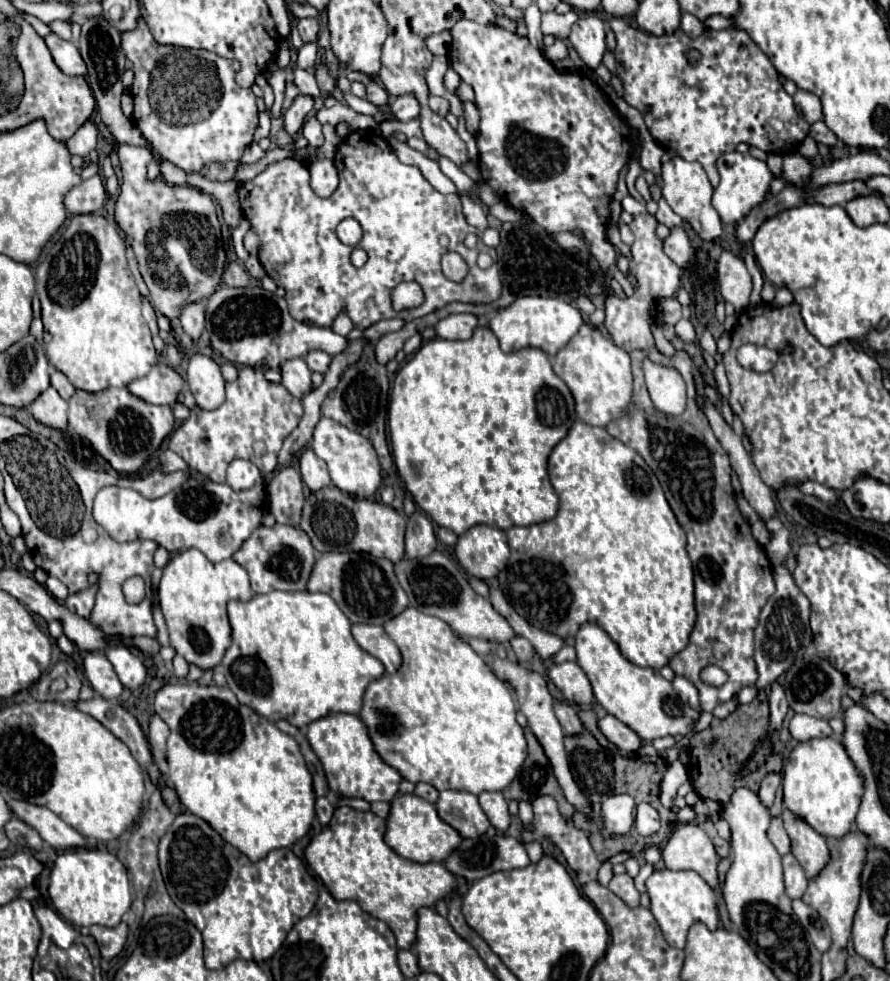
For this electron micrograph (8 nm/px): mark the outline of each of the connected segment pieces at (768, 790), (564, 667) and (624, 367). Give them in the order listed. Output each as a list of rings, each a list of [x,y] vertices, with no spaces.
[[[769,773],[769,775],[763,779],[761,789],[759,789],[757,795],[759,795],[761,803],[763,803],[767,809],[771,809],[773,799],[775,799],[775,791],[777,791],[779,785],[781,785],[781,775],[779,775],[779,773]]]
[[[553,663],[547,669],[547,677],[553,681],[553,685],[563,693],[565,701],[571,705],[589,705],[593,701],[593,689],[585,675],[585,671],[573,663]]]
[[[585,323],[579,333],[553,359],[553,371],[567,383],[575,399],[577,417],[589,425],[605,427],[611,419],[627,413],[633,399],[631,359],[621,347],[607,339],[597,327]]]

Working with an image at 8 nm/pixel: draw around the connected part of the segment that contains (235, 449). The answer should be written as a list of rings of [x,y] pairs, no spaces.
[[[249,367],[239,371],[237,381],[227,383],[225,393],[227,393],[227,397],[225,397],[223,405],[213,411],[205,411],[195,405],[191,409],[191,415],[169,435],[167,447],[171,451],[175,451],[189,467],[193,467],[201,475],[207,475],[215,483],[225,483],[225,469],[235,457],[253,461],[261,469],[263,475],[271,473],[277,465],[277,453],[279,453],[285,437],[297,427],[297,423],[303,415],[301,401],[297,397],[293,397],[281,383],[271,383],[271,381],[263,379],[261,371],[249,369]]]

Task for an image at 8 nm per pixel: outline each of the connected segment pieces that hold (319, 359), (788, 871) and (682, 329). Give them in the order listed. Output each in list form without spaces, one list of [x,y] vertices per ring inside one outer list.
[[[313,351],[313,353],[307,353],[305,355],[305,361],[309,365],[311,371],[317,371],[317,373],[327,373],[329,365],[331,365],[331,357],[323,351]]]
[[[791,853],[783,855],[783,877],[785,877],[785,893],[791,899],[803,897],[809,881],[805,879],[805,873],[803,873],[799,861]]]
[[[679,321],[675,325],[675,333],[683,339],[683,343],[693,343],[695,341],[695,327],[691,325],[691,321]]]

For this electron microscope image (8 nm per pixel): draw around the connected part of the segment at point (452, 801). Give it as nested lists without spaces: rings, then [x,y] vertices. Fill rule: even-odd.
[[[445,789],[441,791],[439,801],[435,805],[439,817],[451,827],[455,827],[461,837],[479,837],[489,827],[489,819],[483,813],[477,795],[469,791]]]

